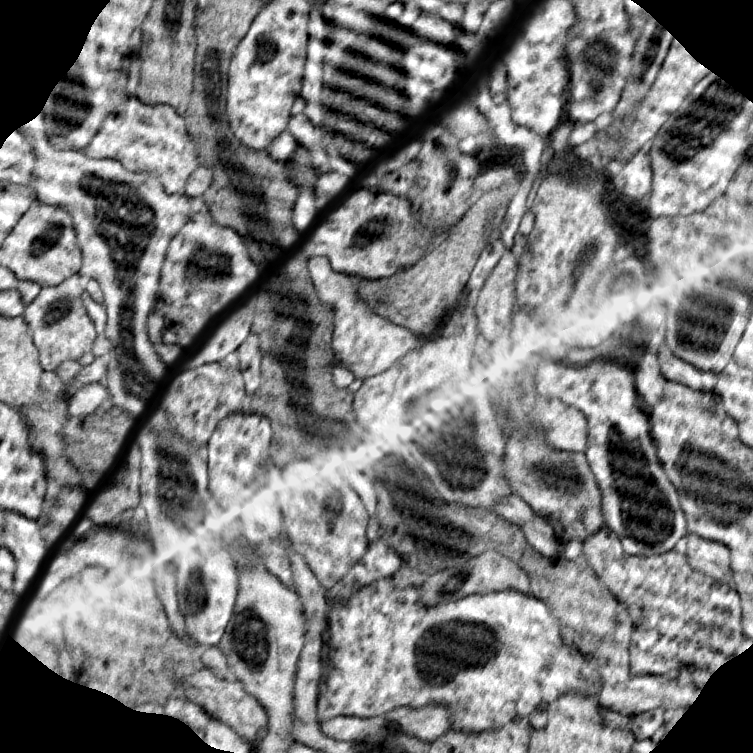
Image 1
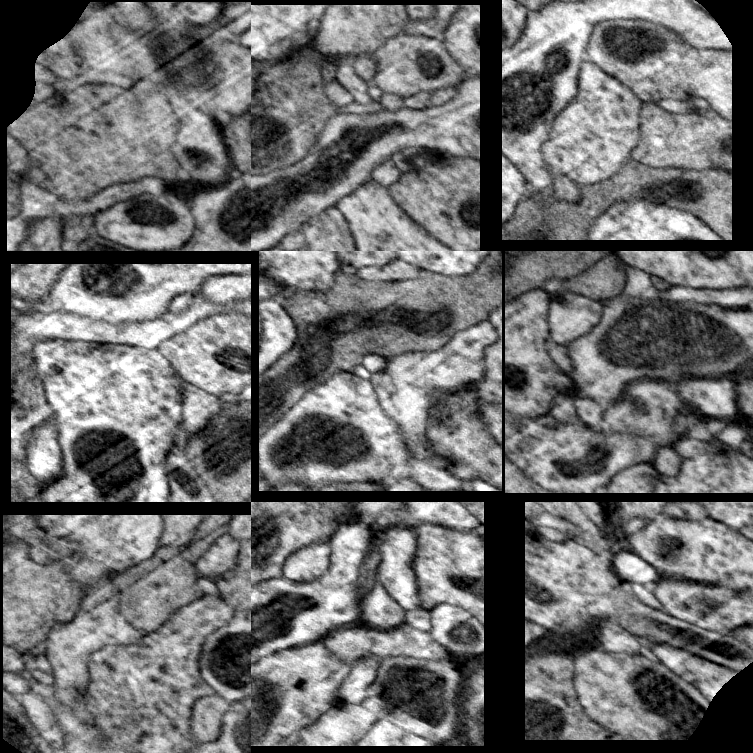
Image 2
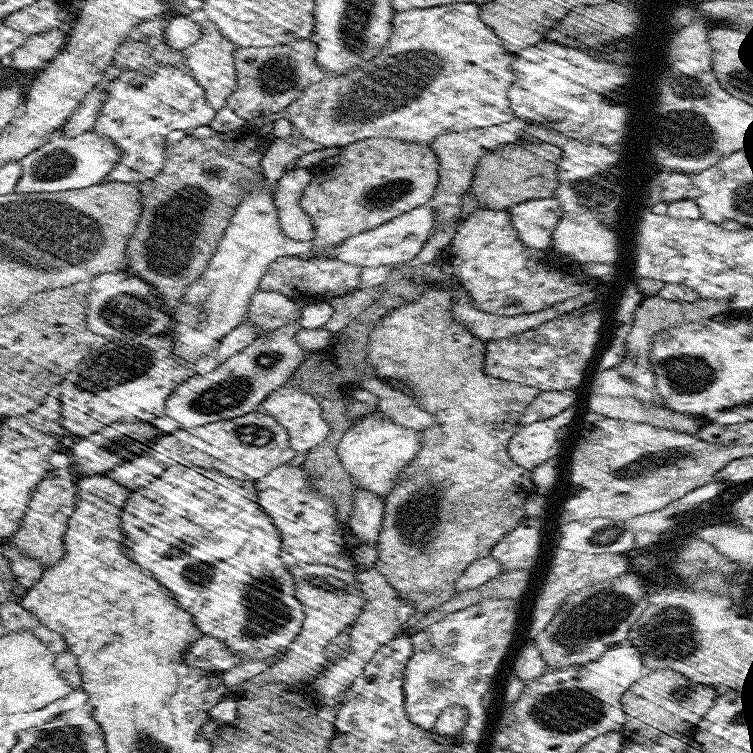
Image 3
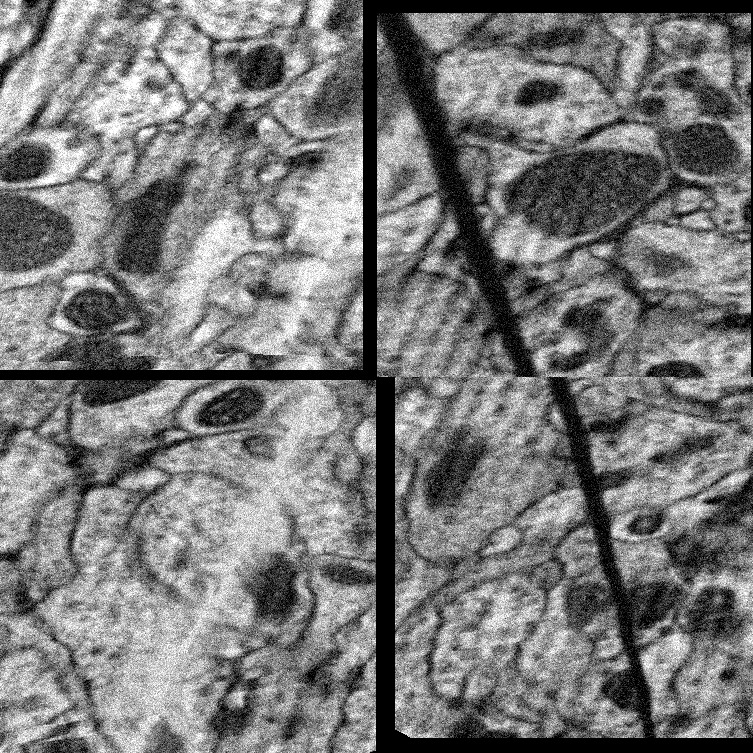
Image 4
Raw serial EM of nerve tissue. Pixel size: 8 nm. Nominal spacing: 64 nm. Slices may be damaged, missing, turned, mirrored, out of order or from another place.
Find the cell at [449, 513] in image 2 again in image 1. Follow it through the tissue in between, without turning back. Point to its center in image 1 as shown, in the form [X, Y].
[493, 309]

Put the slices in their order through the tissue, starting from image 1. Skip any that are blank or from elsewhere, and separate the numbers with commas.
1, 2, 3, 4

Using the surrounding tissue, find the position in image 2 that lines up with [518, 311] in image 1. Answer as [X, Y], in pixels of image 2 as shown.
[426, 529]

